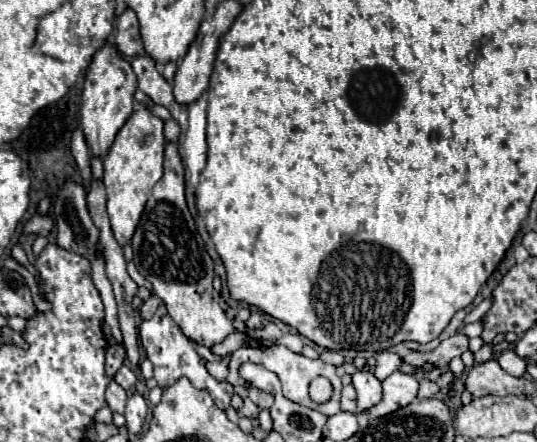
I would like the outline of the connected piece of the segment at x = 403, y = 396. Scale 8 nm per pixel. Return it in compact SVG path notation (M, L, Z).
M395 371L383 381L383 399L371 407L369 411L363 411L369 417L385 417L405 405L409 405L417 397L419 381L413 375L405 375L401 371Z

